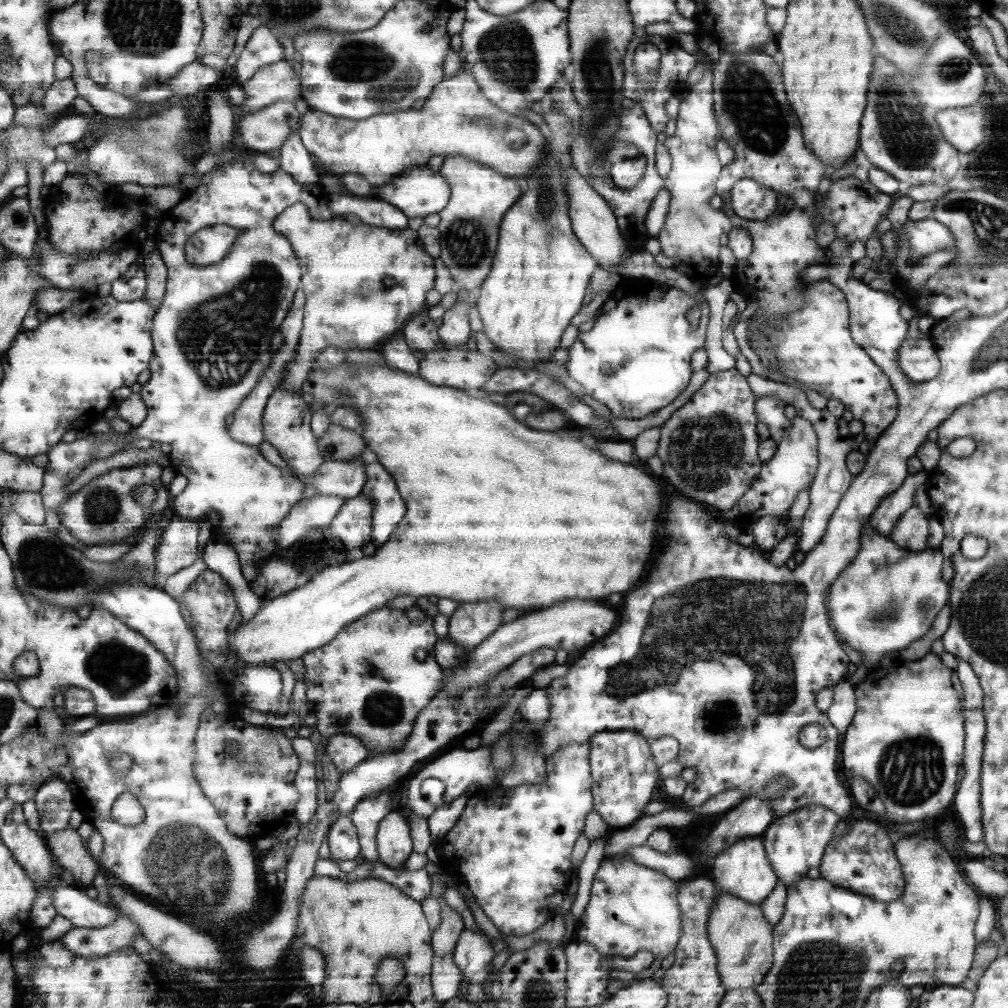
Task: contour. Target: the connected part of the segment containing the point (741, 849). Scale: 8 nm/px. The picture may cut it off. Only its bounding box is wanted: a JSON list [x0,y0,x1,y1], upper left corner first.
[711,836,779,904]

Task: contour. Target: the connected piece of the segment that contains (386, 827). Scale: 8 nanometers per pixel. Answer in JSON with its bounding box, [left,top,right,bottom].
[378,811,413,868]

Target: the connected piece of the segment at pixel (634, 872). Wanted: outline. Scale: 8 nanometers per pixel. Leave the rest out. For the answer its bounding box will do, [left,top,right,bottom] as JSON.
[573,855,682,984]

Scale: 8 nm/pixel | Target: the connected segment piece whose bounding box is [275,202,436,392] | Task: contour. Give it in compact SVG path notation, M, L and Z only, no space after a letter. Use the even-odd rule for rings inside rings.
M298 202L289 206L276 220L279 233L289 237L297 255L300 257L304 274L301 288L305 292L305 316L303 329L300 331L298 346L291 361L283 370L282 380L275 390L301 392L309 372L315 368L317 358L325 347L340 348L376 348L394 335L400 333L404 324L414 315L426 310L426 292L434 286L434 258L422 250L420 237L413 229L393 230L366 223L357 223L358 228L346 221L343 216L330 220L316 220L305 204ZM364 282L372 288L372 296L364 298L360 291Z

